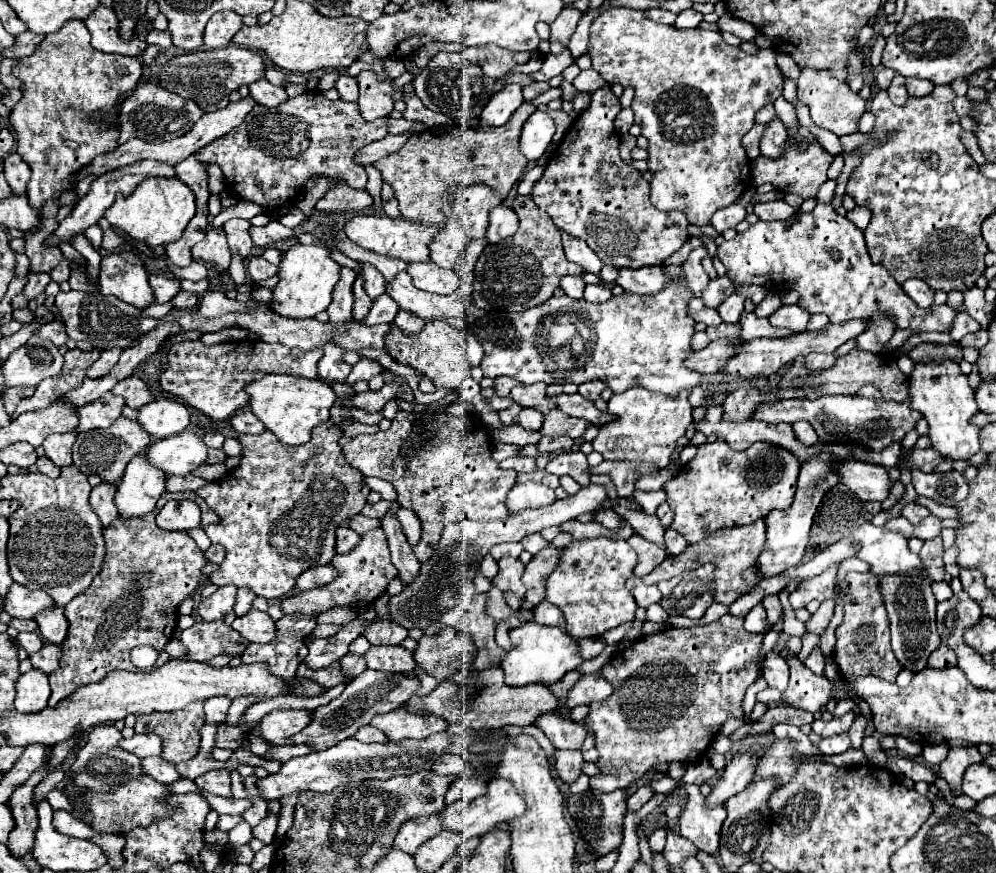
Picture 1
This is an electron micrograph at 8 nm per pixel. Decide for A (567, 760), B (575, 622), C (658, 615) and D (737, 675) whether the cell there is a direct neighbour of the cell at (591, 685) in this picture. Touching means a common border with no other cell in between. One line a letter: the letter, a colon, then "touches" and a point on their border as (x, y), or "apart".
A: apart
B: apart
C: apart
D: touches (609, 683)

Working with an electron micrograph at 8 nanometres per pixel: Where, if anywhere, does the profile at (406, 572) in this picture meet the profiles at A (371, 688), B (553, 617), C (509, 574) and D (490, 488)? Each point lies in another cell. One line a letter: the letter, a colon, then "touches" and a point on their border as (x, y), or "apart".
A: apart
B: apart
C: apart
D: touches (415, 555)

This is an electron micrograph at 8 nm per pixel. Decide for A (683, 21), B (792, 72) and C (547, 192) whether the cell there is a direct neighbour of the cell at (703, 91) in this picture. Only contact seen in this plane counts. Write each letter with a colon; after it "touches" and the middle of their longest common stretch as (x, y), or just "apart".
A: touches (685, 29)
B: touches (778, 66)
C: touches (666, 211)

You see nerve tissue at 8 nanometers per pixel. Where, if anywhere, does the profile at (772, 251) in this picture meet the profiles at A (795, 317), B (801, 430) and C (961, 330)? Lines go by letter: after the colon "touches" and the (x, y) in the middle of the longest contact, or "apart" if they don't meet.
A: touches (804, 308)
B: apart
C: touches (952, 322)

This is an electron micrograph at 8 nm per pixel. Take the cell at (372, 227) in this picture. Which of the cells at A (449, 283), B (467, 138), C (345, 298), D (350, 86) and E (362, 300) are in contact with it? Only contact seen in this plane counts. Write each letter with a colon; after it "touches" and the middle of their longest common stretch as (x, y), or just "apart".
A: touches (418, 261)
B: touches (419, 222)
C: apart
D: apart
E: apart

